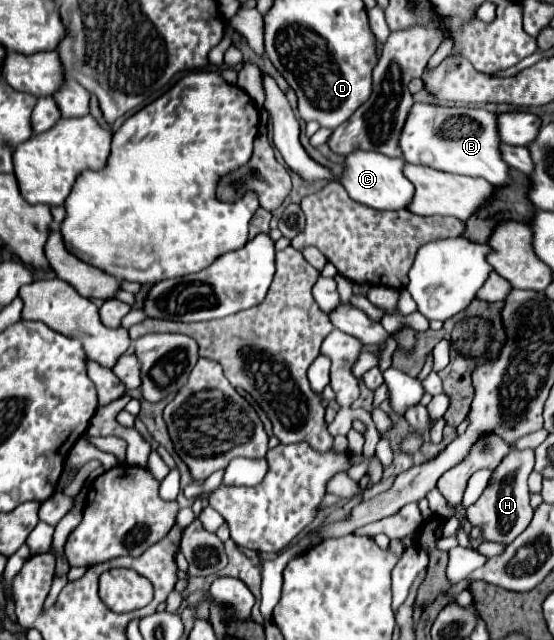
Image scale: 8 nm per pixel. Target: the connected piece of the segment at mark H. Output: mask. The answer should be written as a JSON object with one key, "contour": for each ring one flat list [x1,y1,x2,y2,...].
{"contour":[[512,448,502,462,492,472,492,478,482,492,482,496,466,510,468,520,472,526,482,526,482,536,492,542,510,544,532,520,534,508,530,506,530,490,528,490,528,476,534,468,534,448,518,450]]}

